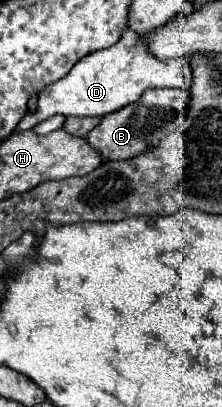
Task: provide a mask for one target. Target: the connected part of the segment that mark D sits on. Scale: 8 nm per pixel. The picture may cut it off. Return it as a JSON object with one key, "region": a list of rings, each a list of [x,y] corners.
{"region":[[[129,27],[122,31],[120,41],[114,47],[100,49],[82,57],[70,73],[66,73],[56,83],[50,83],[46,89],[38,93],[36,111],[28,111],[18,123],[18,131],[34,129],[34,125],[42,123],[52,115],[64,117],[104,117],[114,113],[130,103],[136,103],[146,87],[182,87],[190,89],[192,69],[186,59],[170,59],[158,61],[146,51],[146,45],[140,35],[134,35]]]}

